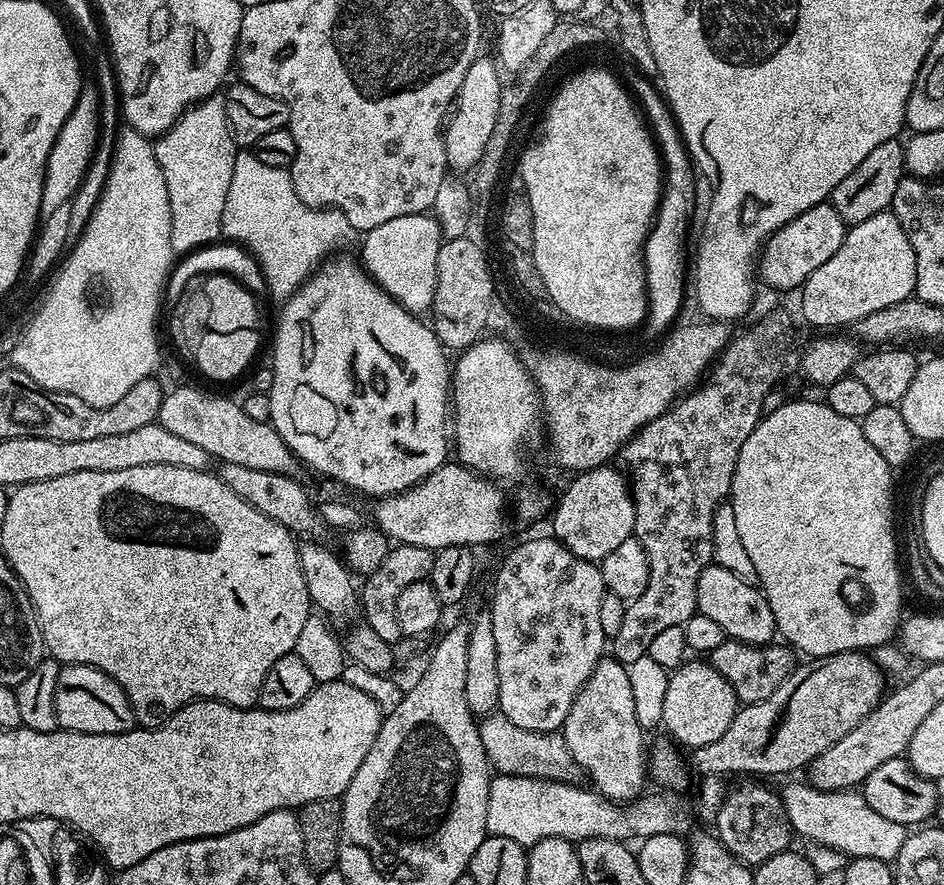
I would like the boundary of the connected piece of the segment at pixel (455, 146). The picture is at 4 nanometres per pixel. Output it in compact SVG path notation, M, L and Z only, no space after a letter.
M477 55L475 62L466 70L466 78L462 78L462 86L454 101L454 111L443 129L444 149L449 169L453 173L471 173L477 162L482 158L482 150L486 150L486 141L494 131L494 122L498 122L498 102L502 79L496 73L498 64L490 55Z

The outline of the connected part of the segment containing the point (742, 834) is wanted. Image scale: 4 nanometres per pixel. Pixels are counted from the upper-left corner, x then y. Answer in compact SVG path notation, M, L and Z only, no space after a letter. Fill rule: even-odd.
M740 784L736 789L725 795L723 802L714 821L715 835L728 847L730 854L734 854L741 862L749 866L755 866L774 858L774 854L782 854L789 851L791 840L794 840L794 833L790 822L786 818L784 803L780 801L775 791L763 788L760 784Z

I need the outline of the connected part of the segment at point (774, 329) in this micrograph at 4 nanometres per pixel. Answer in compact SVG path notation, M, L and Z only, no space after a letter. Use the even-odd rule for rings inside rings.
M772 312L769 316L764 316L749 332L744 332L741 336L733 335L729 339L727 346L720 351L711 368L708 369L702 383L693 388L691 392L681 395L675 404L672 404L662 415L654 418L646 426L642 426L631 438L624 443L622 457L624 456L623 467L630 473L630 487L632 490L632 501L634 502L634 538L646 550L646 562L650 562L650 582L646 582L646 590L638 594L624 609L622 627L618 629L618 634L610 637L610 656L622 665L638 662L648 654L650 642L654 642L654 637L662 634L662 630L669 626L683 626L690 617L697 615L696 591L698 590L698 578L702 570L713 563L712 559L712 519L718 510L718 506L729 499L732 491L732 479L734 478L734 466L738 462L738 454L742 450L742 442L754 434L754 430L759 426L762 417L765 415L766 407L764 403L768 400L768 395L772 392L772 387L780 380L780 375L784 372L784 355L788 352L788 347L792 344L792 316L788 312Z

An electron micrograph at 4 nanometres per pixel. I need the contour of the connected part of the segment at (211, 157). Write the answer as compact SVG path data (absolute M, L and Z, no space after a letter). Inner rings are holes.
M219 95L193 104L170 126L170 130L155 137L154 147L162 178L166 182L166 194L170 198L170 246L173 253L187 254L221 239L222 206L226 206L226 193L230 190L230 177L234 175L234 162L238 145L226 122L226 110Z

